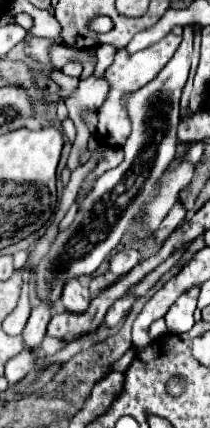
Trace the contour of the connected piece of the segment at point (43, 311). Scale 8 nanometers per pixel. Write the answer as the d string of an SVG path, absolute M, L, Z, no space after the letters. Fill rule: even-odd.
M186 25L180 47L176 49L176 53L168 61L168 65L158 73L158 77L154 77L150 83L146 83L138 91L126 93L122 97L124 109L128 111L128 117L132 123L132 133L130 133L126 145L122 147L126 157L118 167L114 167L98 177L92 193L80 207L70 229L58 233L48 255L38 263L36 281L38 281L38 297L42 301L32 309L28 323L22 331L26 347L36 349L38 343L42 341L42 337L46 335L46 327L48 327L48 323L52 319L52 311L54 311L54 305L48 299L54 299L54 303L56 303L60 291L62 291L62 297L60 297L62 309L72 311L72 313L82 313L88 307L90 297L92 297L90 291L86 287L82 287L80 279L70 279L70 277L90 275L100 267L100 263L104 259L108 259L108 255L114 251L114 247L120 243L124 231L132 223L134 215L146 205L148 197L154 193L158 181L162 179L170 161L174 159L176 145L178 145L176 129L178 129L178 121L180 121L178 103L180 103L182 87L186 85L186 79L190 73L192 39L194 39L192 27Z

